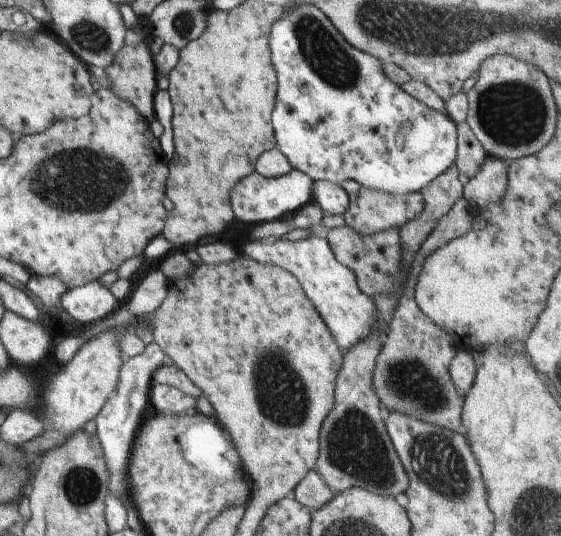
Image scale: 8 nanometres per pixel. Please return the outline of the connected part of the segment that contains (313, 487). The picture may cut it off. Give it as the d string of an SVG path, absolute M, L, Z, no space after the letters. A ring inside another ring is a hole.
M311 469L298 485L293 489L292 495L296 501L304 507L308 507L310 517L314 511L324 507L332 497L335 491L322 479L322 476L315 470Z

